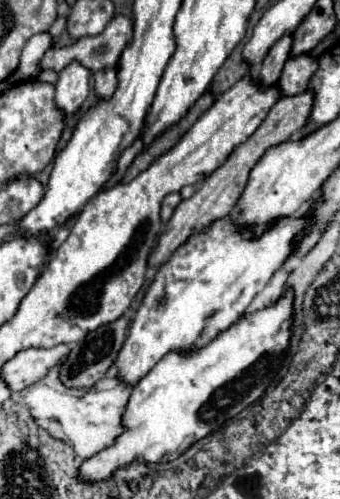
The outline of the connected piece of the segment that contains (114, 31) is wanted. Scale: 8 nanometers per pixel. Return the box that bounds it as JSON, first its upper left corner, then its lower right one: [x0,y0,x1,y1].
[41,16,133,72]

